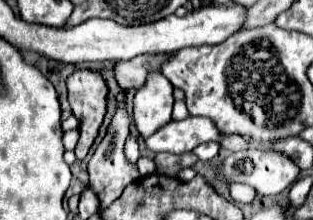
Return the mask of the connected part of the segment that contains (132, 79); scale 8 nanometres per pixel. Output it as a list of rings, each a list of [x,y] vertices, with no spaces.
[[[138,55],[128,61],[116,61],[114,79],[122,89],[138,89],[144,85],[146,75],[160,69],[168,55]]]

